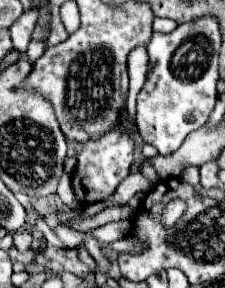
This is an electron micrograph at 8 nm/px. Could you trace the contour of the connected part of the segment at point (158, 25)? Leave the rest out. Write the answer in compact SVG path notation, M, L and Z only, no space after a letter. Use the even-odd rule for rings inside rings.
M154 17L154 23L152 23L152 29L154 31L160 31L160 33L170 33L176 29L176 21L174 19L164 19L164 17Z

